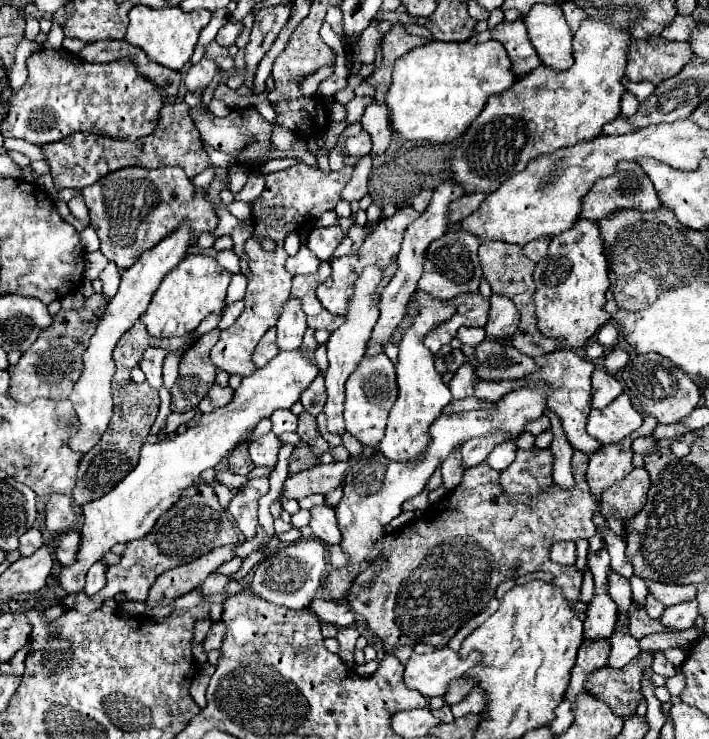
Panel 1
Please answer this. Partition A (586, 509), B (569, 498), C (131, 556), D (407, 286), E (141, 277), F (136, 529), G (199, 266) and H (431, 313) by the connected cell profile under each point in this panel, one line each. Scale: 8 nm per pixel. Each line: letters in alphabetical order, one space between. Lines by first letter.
A B
C
D
E
F
G
H

